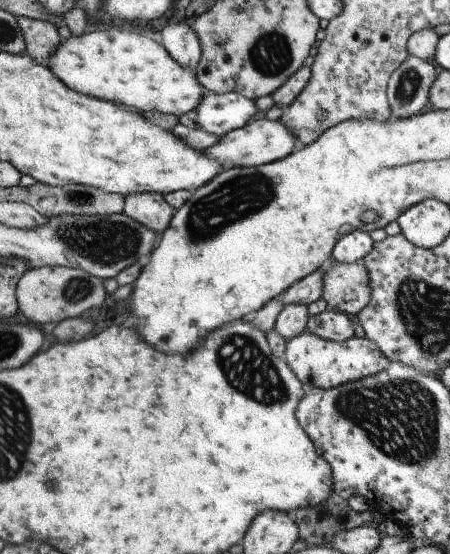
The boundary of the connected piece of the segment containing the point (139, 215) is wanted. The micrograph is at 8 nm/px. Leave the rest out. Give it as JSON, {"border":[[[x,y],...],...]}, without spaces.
{"border":[[[159,193],[128,194],[124,213],[156,234],[161,234],[178,209],[173,208]]]}

